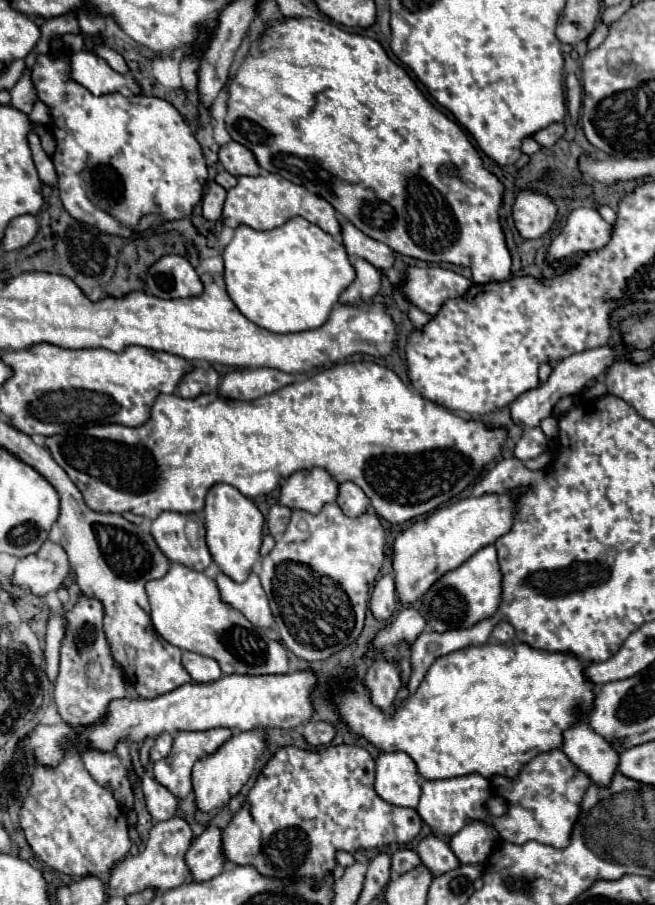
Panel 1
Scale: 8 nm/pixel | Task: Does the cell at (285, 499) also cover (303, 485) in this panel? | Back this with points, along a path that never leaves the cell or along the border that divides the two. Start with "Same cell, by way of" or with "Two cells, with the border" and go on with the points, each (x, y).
Same cell, by way of (293, 489)

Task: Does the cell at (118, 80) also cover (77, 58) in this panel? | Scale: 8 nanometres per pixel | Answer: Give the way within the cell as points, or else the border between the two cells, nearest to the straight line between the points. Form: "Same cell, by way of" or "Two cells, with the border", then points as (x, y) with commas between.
Same cell, by way of (90, 70)

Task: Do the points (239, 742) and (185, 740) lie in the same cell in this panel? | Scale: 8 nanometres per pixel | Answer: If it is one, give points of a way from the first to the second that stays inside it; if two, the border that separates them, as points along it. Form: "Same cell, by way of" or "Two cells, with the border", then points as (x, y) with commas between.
Two cells, with the border (193, 768), (196, 761), (207, 757), (210, 753), (215, 753), (216, 749), (219, 749), (220, 745), (224, 744), (224, 741), (232, 737), (234, 731)

